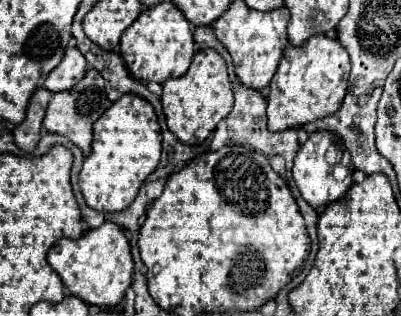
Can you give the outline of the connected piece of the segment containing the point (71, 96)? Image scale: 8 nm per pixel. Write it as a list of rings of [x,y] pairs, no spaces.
[[[90,69],[86,73],[86,77],[76,83],[76,87],[72,87],[70,91],[54,93],[54,97],[46,109],[44,129],[50,133],[58,133],[58,135],[68,137],[76,147],[82,149],[84,155],[88,155],[90,145],[92,145],[92,125],[108,109],[108,105],[110,103],[108,103],[106,91],[104,91],[104,79],[96,69]]]

